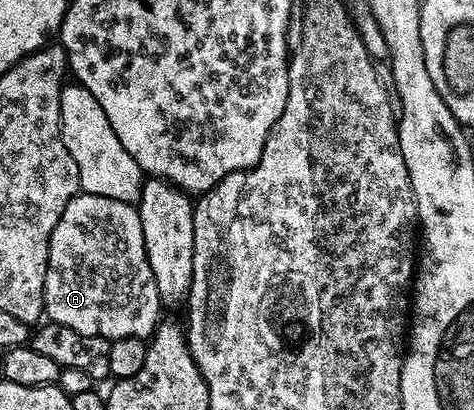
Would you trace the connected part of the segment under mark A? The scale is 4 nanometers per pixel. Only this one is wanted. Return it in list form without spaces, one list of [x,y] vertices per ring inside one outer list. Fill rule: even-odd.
[[[74,195],[65,205],[65,213],[57,221],[53,233],[49,237],[49,257],[47,258],[47,272],[45,273],[45,289],[43,290],[43,310],[46,318],[53,323],[69,325],[69,329],[77,329],[77,333],[86,335],[100,335],[103,339],[120,339],[121,337],[137,337],[150,340],[154,336],[155,328],[161,322],[161,304],[157,293],[157,281],[153,281],[153,269],[149,269],[149,257],[145,257],[145,237],[141,233],[141,217],[138,206],[125,201],[113,201],[109,197],[96,195]]]

